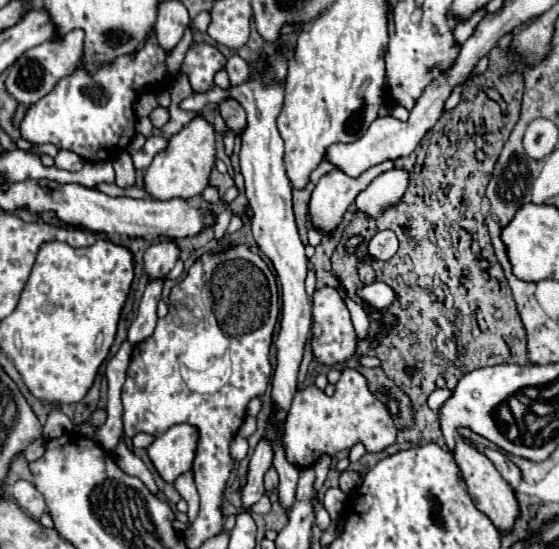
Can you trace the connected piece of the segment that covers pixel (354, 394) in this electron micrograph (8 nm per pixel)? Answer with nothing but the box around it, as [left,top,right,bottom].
[283,368,397,470]

